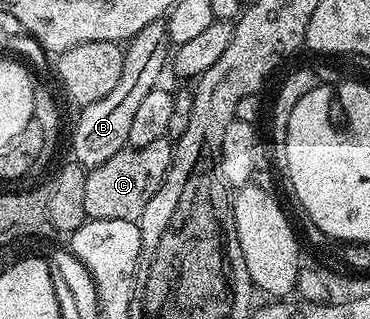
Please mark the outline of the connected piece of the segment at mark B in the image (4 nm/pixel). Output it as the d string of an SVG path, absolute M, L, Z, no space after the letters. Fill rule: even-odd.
M162 21L150 23L139 31L124 49L121 80L113 86L113 90L97 102L84 105L73 130L71 140L72 159L82 165L85 170L96 168L128 145L130 124L149 90L155 88L163 66L166 67L169 56L169 41L166 25Z

